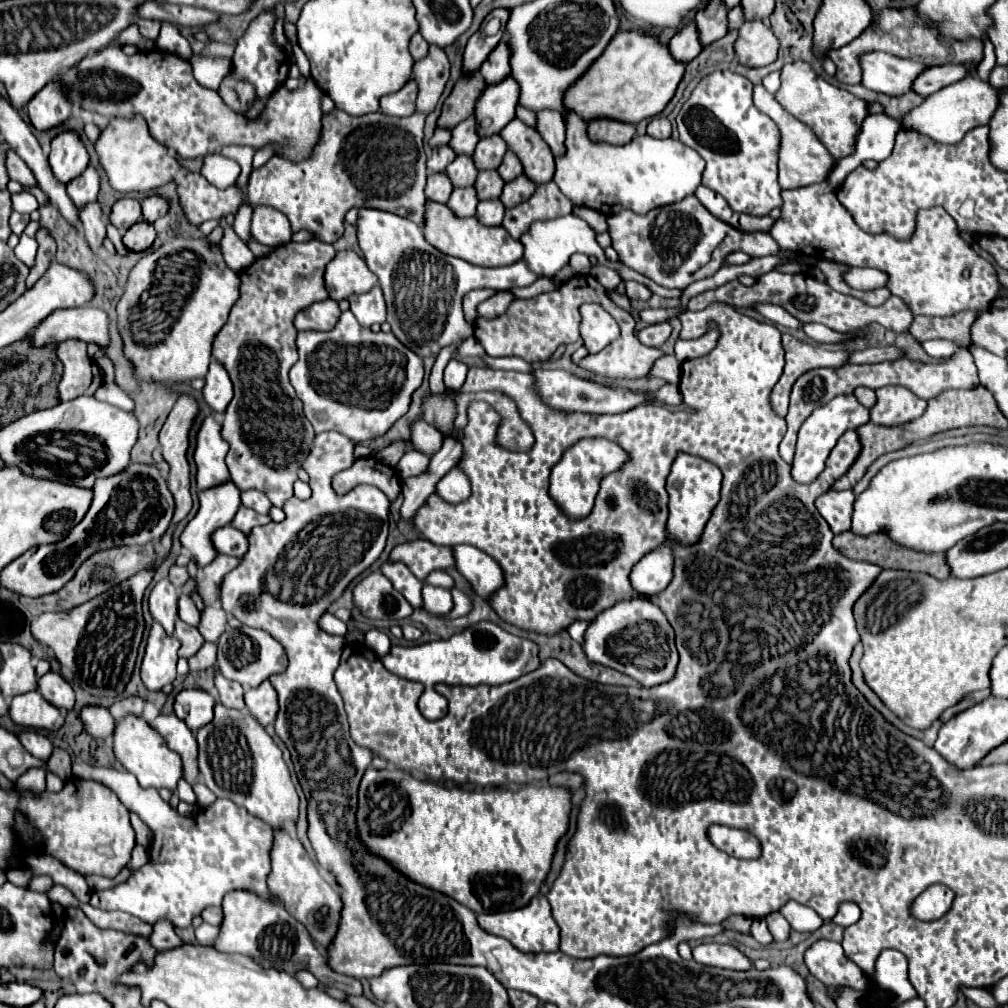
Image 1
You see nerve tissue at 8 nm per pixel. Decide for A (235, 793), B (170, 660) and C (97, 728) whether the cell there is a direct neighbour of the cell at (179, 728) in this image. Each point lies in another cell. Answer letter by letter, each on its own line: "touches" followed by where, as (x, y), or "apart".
A: touches (196, 753)
B: apart
C: apart

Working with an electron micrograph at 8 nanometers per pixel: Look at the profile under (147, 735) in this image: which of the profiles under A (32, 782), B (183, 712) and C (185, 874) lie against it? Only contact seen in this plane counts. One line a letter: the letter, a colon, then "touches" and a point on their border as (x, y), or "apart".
A: apart
B: apart
C: touches (138, 782)

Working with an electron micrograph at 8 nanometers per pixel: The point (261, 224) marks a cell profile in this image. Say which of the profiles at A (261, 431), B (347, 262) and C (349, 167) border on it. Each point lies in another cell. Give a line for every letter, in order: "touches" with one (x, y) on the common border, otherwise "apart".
A: touches (282, 244)
B: apart
C: touches (277, 210)

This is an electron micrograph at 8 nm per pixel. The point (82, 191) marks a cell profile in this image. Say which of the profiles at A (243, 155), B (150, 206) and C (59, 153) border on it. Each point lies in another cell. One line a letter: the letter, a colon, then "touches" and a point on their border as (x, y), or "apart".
A: apart
B: apart
C: touches (78, 176)

